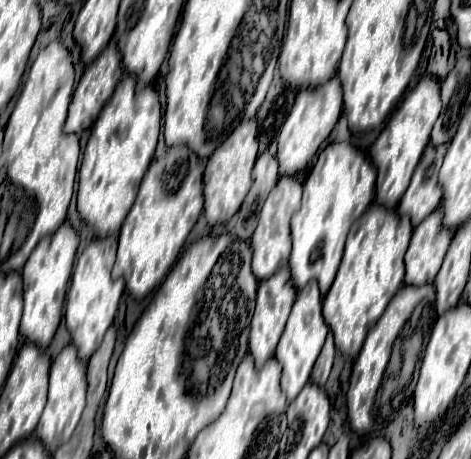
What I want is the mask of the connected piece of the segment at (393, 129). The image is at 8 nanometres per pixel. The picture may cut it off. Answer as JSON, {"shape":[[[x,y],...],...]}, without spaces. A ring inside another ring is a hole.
{"shape":[[[423,76],[413,90],[405,94],[401,104],[395,108],[387,126],[379,134],[379,138],[371,144],[369,154],[373,164],[377,166],[377,202],[385,208],[395,208],[399,198],[409,186],[413,170],[421,158],[421,152],[429,140],[431,128],[441,112],[441,94],[439,94],[439,80],[435,76]]]}

